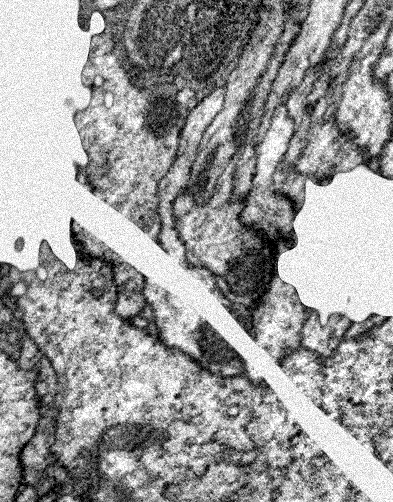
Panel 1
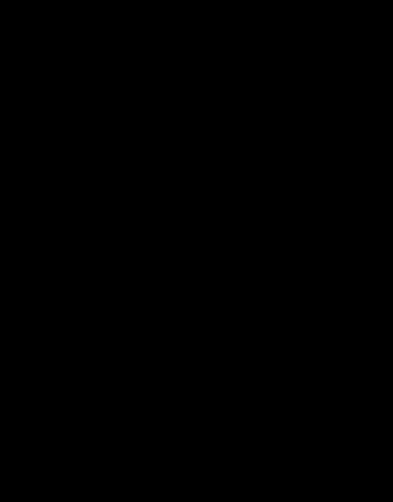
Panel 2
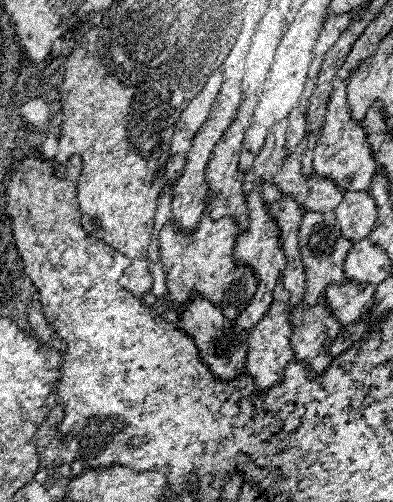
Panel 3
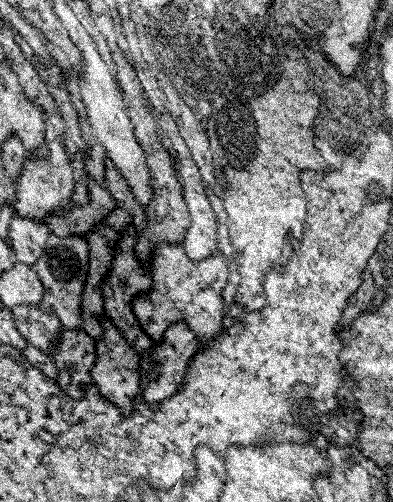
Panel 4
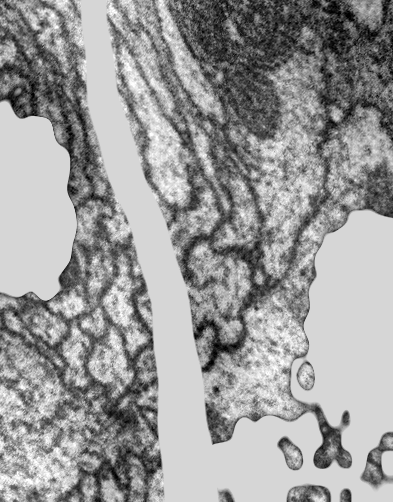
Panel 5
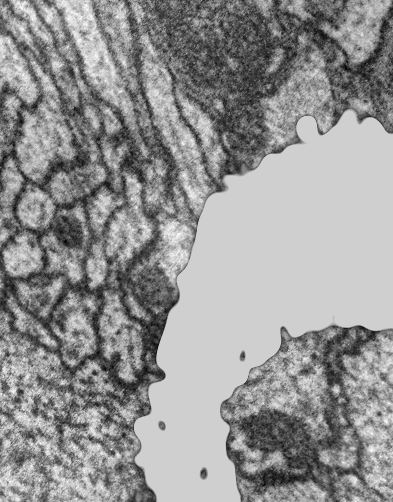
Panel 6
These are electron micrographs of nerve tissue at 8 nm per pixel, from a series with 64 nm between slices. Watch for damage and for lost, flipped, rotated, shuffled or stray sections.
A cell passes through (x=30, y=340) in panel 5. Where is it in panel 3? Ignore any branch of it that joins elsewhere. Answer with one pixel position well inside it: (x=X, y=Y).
(x=388, y=295)

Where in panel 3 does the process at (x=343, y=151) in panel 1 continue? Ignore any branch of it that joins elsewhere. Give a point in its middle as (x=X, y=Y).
(x=317, y=193)

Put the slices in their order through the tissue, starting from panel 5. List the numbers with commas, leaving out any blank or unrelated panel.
5, 4, 3, 6, 1

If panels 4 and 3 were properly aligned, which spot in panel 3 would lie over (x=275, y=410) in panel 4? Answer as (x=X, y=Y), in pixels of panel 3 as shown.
(x=126, y=428)

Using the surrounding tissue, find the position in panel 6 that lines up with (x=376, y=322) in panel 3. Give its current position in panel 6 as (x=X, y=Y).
(x=16, y=322)

